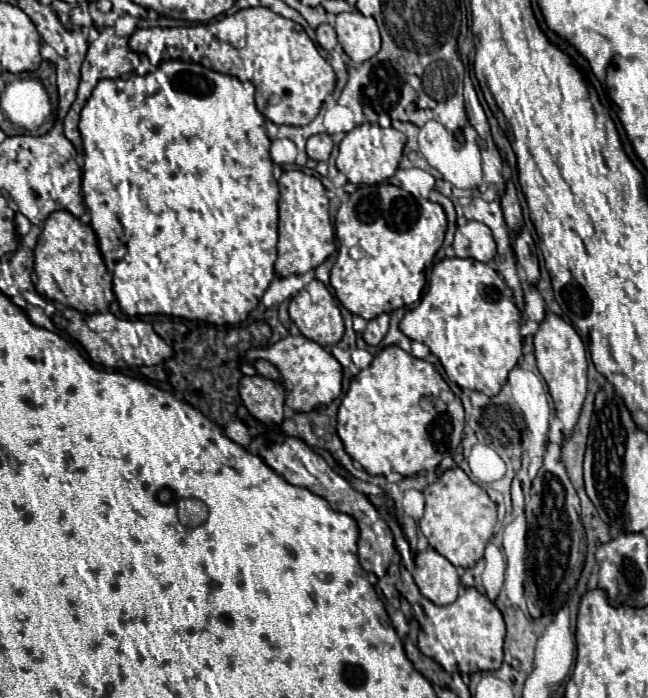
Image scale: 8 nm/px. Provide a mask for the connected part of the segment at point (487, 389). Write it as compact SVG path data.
M443 258L432 268L427 294L415 308L411 308L403 316L399 328L411 340L427 344L431 352L441 360L449 380L455 382L459 388L469 388L487 396L495 396L507 382L509 370L517 364L521 356L521 314L511 298L507 298L505 288L505 280L489 264L473 258Z

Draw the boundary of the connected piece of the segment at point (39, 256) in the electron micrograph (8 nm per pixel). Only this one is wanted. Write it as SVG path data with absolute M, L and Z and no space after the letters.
M59 210L45 220L41 236L35 246L37 264L37 292L49 300L71 306L83 314L107 312L113 300L112 275L107 272L97 236L91 226L81 224L67 210Z

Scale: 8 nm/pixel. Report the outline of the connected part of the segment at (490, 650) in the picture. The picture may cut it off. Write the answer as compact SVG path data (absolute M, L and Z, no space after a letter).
M465 588L465 590L461 590L459 598L453 604L435 606L435 604L431 604L431 601L425 600L423 610L425 610L425 621L429 624L427 628L433 625L433 635L429 635L429 629L427 629L428 636L421 636L417 642L419 650L425 656L437 660L449 673L457 671L473 674L473 672L481 672L481 670L485 670L485 672L499 670L504 659L505 621L499 608L485 594L477 592L475 588Z

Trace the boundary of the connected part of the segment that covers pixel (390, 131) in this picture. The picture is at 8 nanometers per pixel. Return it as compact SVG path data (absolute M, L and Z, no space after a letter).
M361 124L355 126L339 144L337 169L347 176L353 184L379 184L389 180L399 168L399 160L403 154L407 136L395 128L381 128L377 124Z

